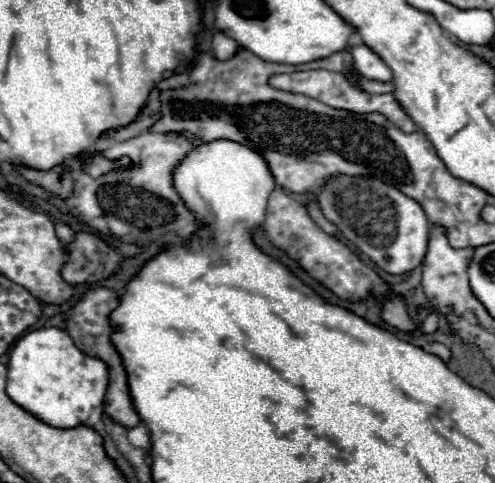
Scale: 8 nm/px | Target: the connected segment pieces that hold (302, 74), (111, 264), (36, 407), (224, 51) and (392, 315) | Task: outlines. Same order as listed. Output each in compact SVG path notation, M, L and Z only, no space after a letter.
M318 69L318 71L296 71L296 73L286 73L286 75L272 75L268 79L268 83L274 89L276 89L276 85L286 85L286 89L290 93L300 93L300 95L318 99L318 101L322 101L322 103L326 103L330 107L336 107L336 109L346 109L346 111L352 111L352 113L374 113L376 111L376 113L382 113L394 125L398 125L402 131L406 131L406 133L416 131L416 125L404 113L404 109L394 99L394 95L370 95L370 93L350 85L342 73L332 73L332 71L324 71L324 69Z
M78 231L74 233L74 239L64 245L68 259L60 269L60 275L64 281L76 285L76 283L98 283L100 279L106 279L112 271L120 265L120 255L110 249L100 237L94 233Z
M36 329L20 337L10 351L7 364L8 397L24 411L50 427L70 429L84 425L90 411L104 401L108 385L108 369L96 357L84 357L64 329Z
M216 31L212 35L212 51L218 59L228 59L232 57L232 53L236 53L238 43L234 39L230 39L228 35L224 35L222 31Z
M392 295L390 299L386 299L384 303L384 321L400 331L412 331L416 325L414 321L408 317L406 313L406 303L404 299Z

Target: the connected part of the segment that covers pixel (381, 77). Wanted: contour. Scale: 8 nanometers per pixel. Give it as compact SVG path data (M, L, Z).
M366 45L352 47L352 57L358 73L372 81L392 81L390 67Z

